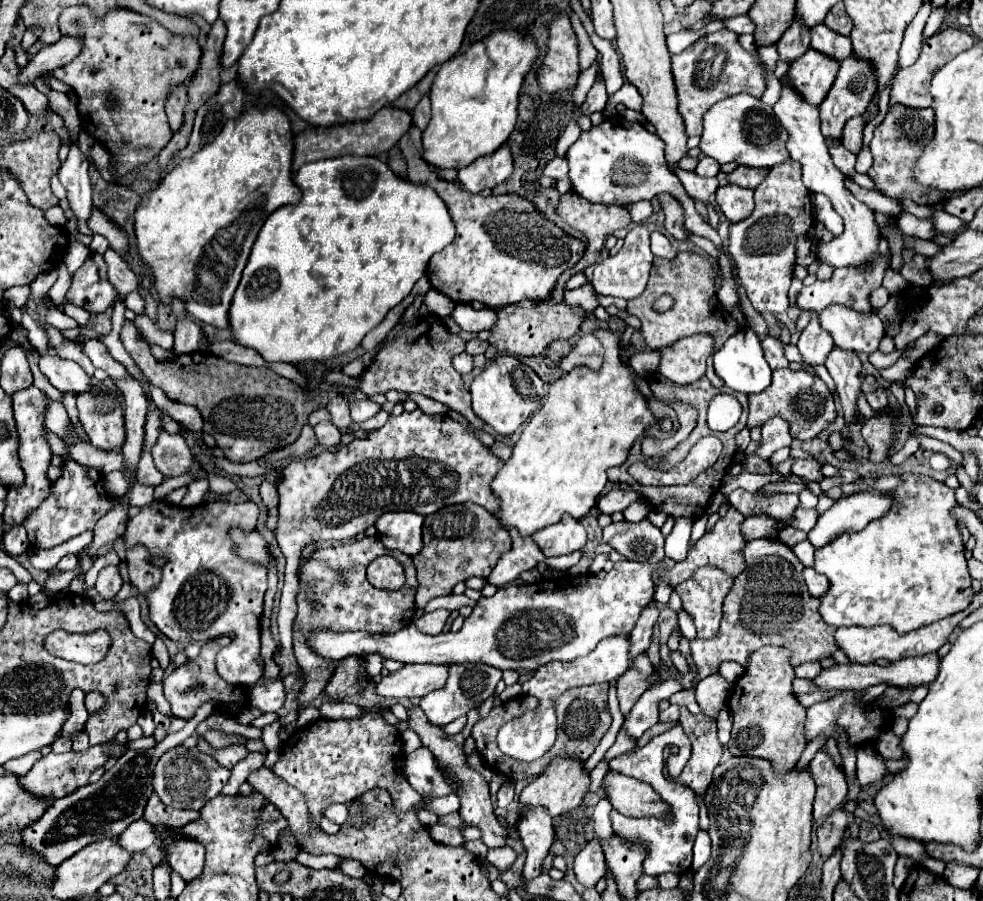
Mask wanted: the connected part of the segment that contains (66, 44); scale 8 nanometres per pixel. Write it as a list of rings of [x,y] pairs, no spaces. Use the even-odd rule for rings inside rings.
[[[70,34],[60,36],[58,42],[54,42],[50,46],[44,46],[28,62],[28,66],[20,72],[20,82],[22,84],[32,84],[36,76],[46,76],[54,68],[66,66],[68,62],[72,62],[74,58],[80,56],[80,50],[82,50],[82,38],[80,36],[70,36]]]

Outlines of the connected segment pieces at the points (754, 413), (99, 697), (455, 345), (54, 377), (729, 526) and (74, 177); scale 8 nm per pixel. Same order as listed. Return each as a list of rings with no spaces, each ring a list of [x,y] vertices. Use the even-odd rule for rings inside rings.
[[[790,368],[774,370],[772,372],[772,384],[764,392],[760,392],[756,396],[748,396],[748,400],[750,400],[748,428],[762,426],[768,418],[780,414],[784,420],[788,420],[790,432],[798,440],[814,438],[820,430],[828,428],[828,424],[834,422],[834,418],[836,418],[834,398],[830,394],[828,386],[816,374],[810,374],[806,370],[798,370],[798,372],[792,372]],[[784,374],[794,374],[794,376],[784,384]],[[778,384],[782,384],[780,390],[778,390]]]
[[[97,691],[90,692],[85,697],[85,706],[89,714],[96,713],[104,705],[105,697]]]
[[[430,314],[428,318],[420,318],[414,328],[404,332],[392,330],[386,336],[384,348],[378,352],[374,364],[360,374],[358,390],[364,392],[366,396],[384,394],[388,390],[396,390],[404,394],[424,394],[432,400],[446,404],[450,410],[460,412],[470,420],[470,424],[482,430],[484,422],[472,412],[470,396],[468,390],[464,388],[462,376],[452,366],[452,358],[462,354],[464,346],[466,346],[464,340],[458,334],[448,332],[438,316]]]
[[[46,354],[40,358],[40,370],[60,392],[80,394],[90,388],[90,376],[76,364],[58,358],[56,354]]]
[[[730,506],[728,512],[726,512],[726,518],[718,520],[716,526],[714,526],[714,530],[712,530],[710,534],[706,532],[706,534],[698,540],[698,546],[694,546],[694,550],[688,552],[688,558],[686,558],[686,560],[676,562],[676,566],[674,566],[672,570],[656,568],[654,574],[652,574],[652,578],[654,578],[654,580],[656,580],[656,578],[666,578],[668,584],[670,584],[672,588],[676,588],[680,582],[688,580],[688,578],[694,574],[694,570],[706,566],[706,564],[716,564],[716,566],[722,568],[724,572],[738,576],[738,574],[744,570],[744,564],[746,564],[746,560],[744,560],[746,540],[744,540],[744,536],[742,536],[742,522],[744,522],[744,514],[740,514],[734,506]]]
[[[70,140],[70,154],[68,154],[66,162],[60,166],[58,178],[60,178],[62,186],[68,190],[68,202],[78,218],[82,234],[90,234],[88,226],[86,226],[86,220],[88,220],[90,208],[92,208],[92,190],[90,190],[88,168],[90,168],[90,164],[88,164],[84,152],[80,150],[78,142]]]

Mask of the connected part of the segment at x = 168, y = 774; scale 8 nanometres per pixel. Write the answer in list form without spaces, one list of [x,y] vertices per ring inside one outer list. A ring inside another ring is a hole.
[[[176,746],[170,752],[166,752],[156,764],[154,792],[166,806],[180,810],[202,810],[212,798],[216,798],[222,792],[228,778],[230,770],[220,766],[212,756],[202,754],[198,748]]]

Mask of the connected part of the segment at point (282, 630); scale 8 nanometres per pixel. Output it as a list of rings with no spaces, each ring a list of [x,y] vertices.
[[[422,410],[404,412],[400,416],[390,416],[390,420],[380,428],[366,434],[362,440],[352,440],[350,444],[340,446],[338,450],[324,450],[312,458],[296,458],[284,470],[284,478],[278,482],[278,530],[276,540],[286,556],[286,578],[282,586],[280,606],[277,617],[279,640],[282,648],[274,653],[273,659],[280,665],[280,677],[298,674],[299,666],[293,652],[293,625],[297,615],[296,570],[300,550],[316,540],[348,540],[356,534],[364,532],[368,526],[374,526],[376,520],[384,512],[410,510],[422,516],[434,514],[436,510],[460,504],[474,502],[484,506],[488,512],[500,512],[500,500],[494,496],[490,484],[496,478],[498,470],[504,466],[500,458],[496,458],[490,448],[482,446],[472,432],[468,432],[460,422],[450,416],[428,416]]]

